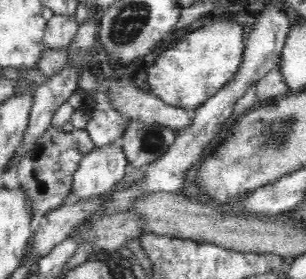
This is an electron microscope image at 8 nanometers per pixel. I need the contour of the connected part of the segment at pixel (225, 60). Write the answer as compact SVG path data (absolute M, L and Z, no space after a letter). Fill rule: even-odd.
M215 18L212 23L190 31L178 42L175 42L172 48L164 50L156 59L156 63L148 70L148 85L151 87L151 92L166 105L194 111L195 108L206 103L234 79L242 65L244 51L244 28L242 28L242 24L238 24L234 20L226 20L226 18L224 20Z

